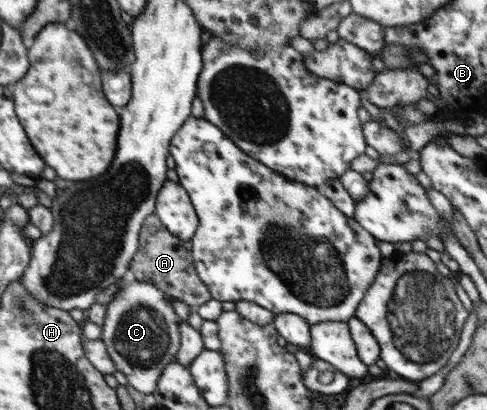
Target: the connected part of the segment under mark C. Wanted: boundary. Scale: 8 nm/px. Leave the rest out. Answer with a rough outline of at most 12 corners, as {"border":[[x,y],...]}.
{"border":[[128,277],[105,306],[115,370],[152,394],[181,345],[173,297]]}

